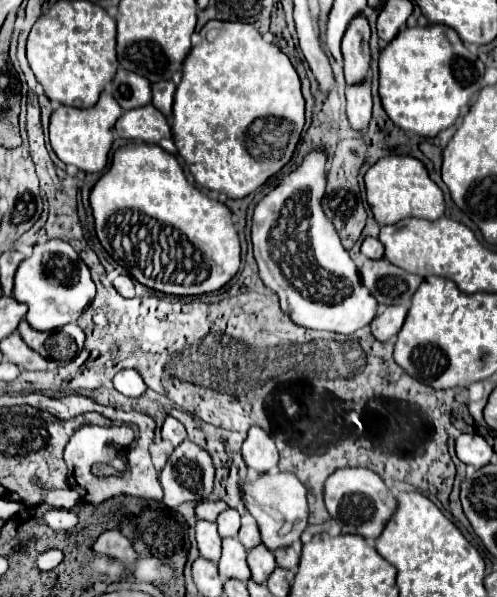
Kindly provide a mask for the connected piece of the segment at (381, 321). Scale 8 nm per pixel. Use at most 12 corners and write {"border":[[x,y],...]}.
{"border":[[386,308],[370,324],[374,338],[394,338],[408,308]]}

